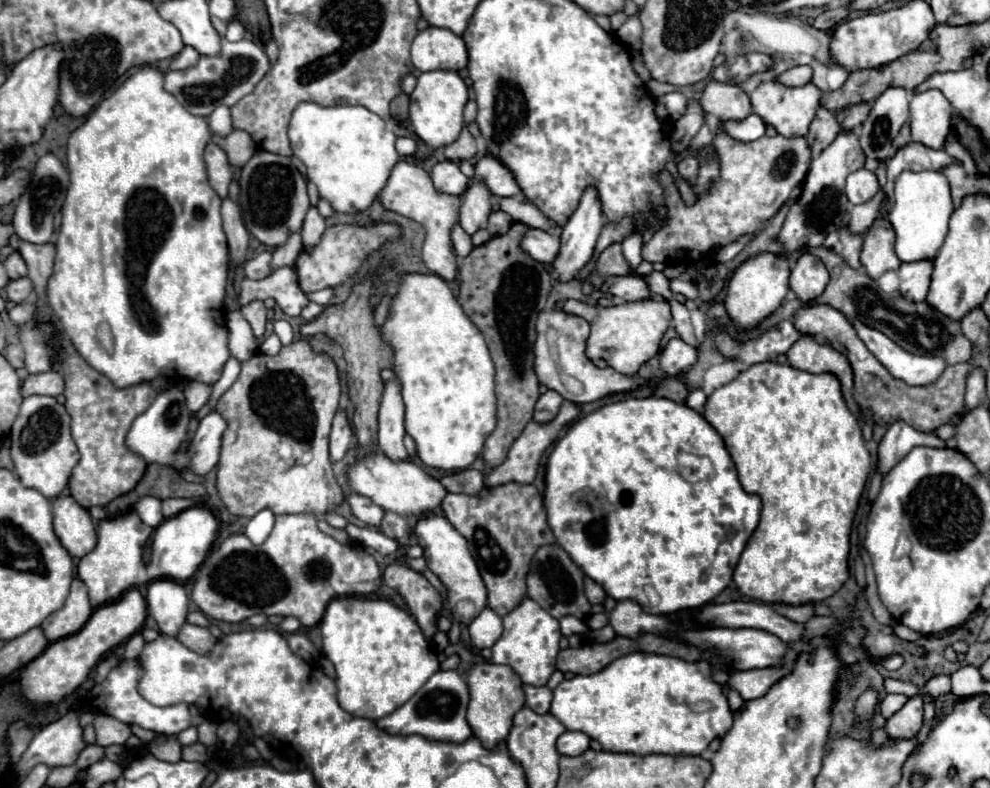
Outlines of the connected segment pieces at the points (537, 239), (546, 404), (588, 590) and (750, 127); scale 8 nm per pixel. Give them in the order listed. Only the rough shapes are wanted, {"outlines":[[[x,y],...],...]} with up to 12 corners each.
{"outlines":[[[527,229],[519,247],[539,263],[553,263],[559,239]],[[547,391],[535,405],[535,423],[557,417],[563,397]],[[585,577],[585,595],[591,603],[603,603],[603,587]],[[757,115],[721,121],[731,139],[749,143],[765,135]]]}

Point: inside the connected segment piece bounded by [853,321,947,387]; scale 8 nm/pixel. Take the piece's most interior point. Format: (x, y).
(917, 370)

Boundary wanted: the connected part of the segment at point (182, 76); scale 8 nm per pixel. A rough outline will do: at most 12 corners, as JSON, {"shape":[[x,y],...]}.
{"shape":[[221,39],[219,57],[169,71],[165,91],[209,117],[271,69],[253,41]]}

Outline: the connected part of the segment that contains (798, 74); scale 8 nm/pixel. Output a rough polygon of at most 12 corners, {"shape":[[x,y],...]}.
{"shape":[[793,67],[777,81],[787,87],[801,87],[811,81],[811,67]]}

